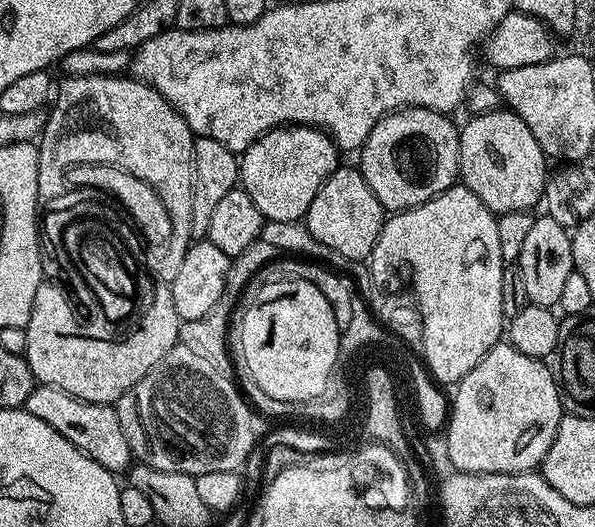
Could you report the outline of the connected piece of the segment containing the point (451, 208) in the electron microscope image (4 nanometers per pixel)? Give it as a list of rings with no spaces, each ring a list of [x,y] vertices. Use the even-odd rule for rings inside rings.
[[[456,183],[450,185],[443,193],[439,193],[433,199],[429,199],[425,203],[421,203],[412,209],[404,209],[396,212],[394,215],[388,216],[383,223],[383,229],[379,233],[377,243],[373,247],[369,258],[369,268],[371,271],[371,282],[376,287],[382,286],[383,280],[386,279],[387,273],[394,271],[398,265],[408,265],[411,268],[411,281],[415,284],[413,296],[419,303],[421,311],[421,319],[423,320],[423,344],[421,352],[423,352],[422,360],[425,362],[426,368],[436,382],[447,384],[448,387],[454,386],[465,375],[469,375],[469,371],[473,371],[473,367],[477,367],[477,363],[482,359],[488,351],[495,345],[500,344],[502,335],[505,333],[505,318],[501,311],[501,279],[503,278],[503,270],[505,263],[501,259],[501,246],[497,239],[497,217],[492,213],[489,207],[485,207],[485,203],[481,203],[481,199],[477,199],[477,195],[473,195],[473,191],[469,191],[466,185]]]

